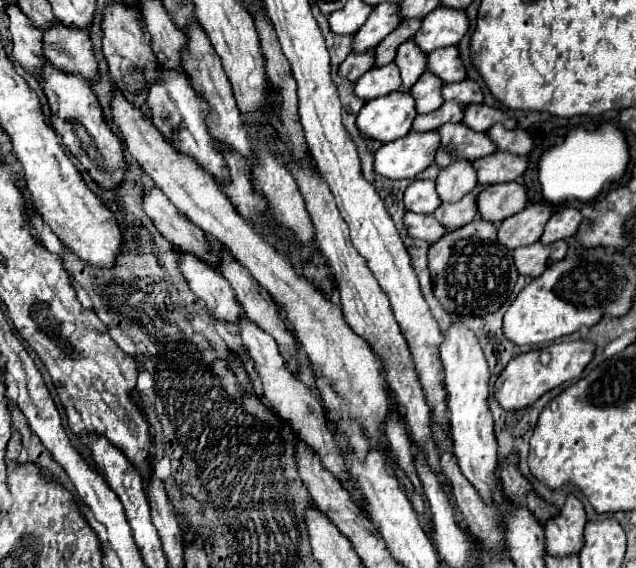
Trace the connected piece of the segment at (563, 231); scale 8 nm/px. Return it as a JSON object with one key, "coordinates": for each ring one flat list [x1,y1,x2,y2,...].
{"coordinates":[[560,209,556,211,550,219,548,219,548,225,544,227,544,233,540,237,540,243,542,245,550,245,558,239,566,239,566,237,572,237,572,233,576,233,578,225,580,225,580,213,576,209]]}

